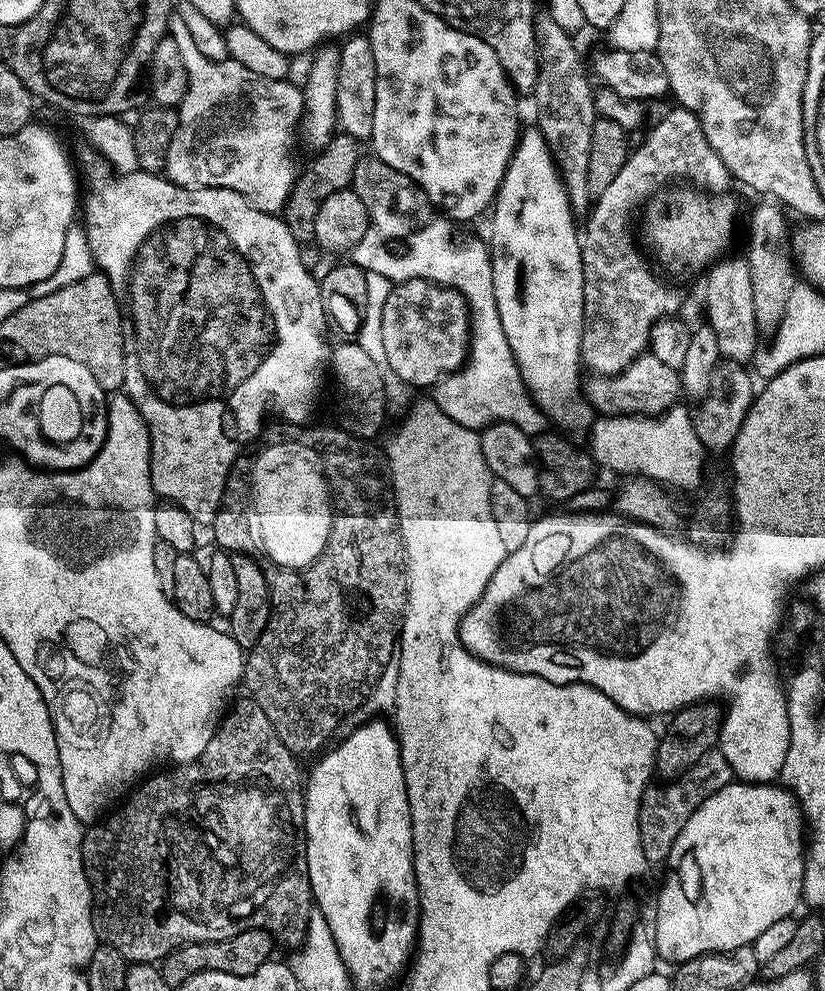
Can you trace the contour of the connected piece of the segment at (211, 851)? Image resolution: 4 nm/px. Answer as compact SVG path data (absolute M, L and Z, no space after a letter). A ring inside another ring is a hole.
M245 698L241 704L235 704L231 705L230 711L221 719L220 727L210 738L210 746L202 750L197 760L192 760L188 764L177 764L167 770L152 774L157 774L157 776L149 775L131 793L132 804L128 804L128 808L117 807L109 811L103 819L93 823L83 833L80 841L80 866L86 878L92 877L98 898L96 899L96 913L93 914L96 929L99 929L100 936L104 936L102 944L108 944L114 950L118 950L128 962L137 964L160 962L184 944L209 944L219 940L229 940L242 934L247 928L264 928L267 932L271 932L279 943L281 940L286 947L292 948L291 950L299 949L304 941L308 914L314 908L312 883L308 877L308 863L306 862L304 800L282 800L284 794L288 794L288 790L302 788L302 774L300 778L300 768L296 765L299 763L297 757L293 756L290 750L286 750L274 726L270 726L270 718L266 718L262 706L258 706L251 698ZM260 790L262 790L262 798L266 798L268 794L280 794L280 800L258 800L256 796Z

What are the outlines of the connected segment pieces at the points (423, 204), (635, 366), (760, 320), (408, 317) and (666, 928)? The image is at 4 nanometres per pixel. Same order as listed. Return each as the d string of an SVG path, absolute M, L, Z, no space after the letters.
M374 154L361 155L360 161L354 166L354 178L350 187L358 194L358 198L362 198L362 206L366 206L371 227L389 241L396 242L399 236L411 236L434 218L434 205L424 191L410 178L406 178L406 174L386 166L386 162Z
M643 354L617 376L593 375L585 383L584 396L597 413L605 416L659 417L681 399L681 373Z
M760 202L752 212L752 226L748 230L748 248L746 253L748 269L750 270L750 286L754 286L754 318L757 329L775 330L779 327L786 310L786 302L790 302L790 294L796 289L798 276L792 273L792 262L788 258L788 220L785 209L776 202Z
M406 280L395 285L386 298L386 306L379 320L382 330L382 350L387 371L397 376L405 385L428 388L440 383L445 376L463 368L470 352L470 313L468 301L454 288L443 288L431 280Z
M733 782L722 790L710 794L694 814L690 814L690 822L682 826L682 834L674 842L672 852L666 861L668 873L664 876L664 885L660 888L660 897L656 900L656 948L664 960L699 960L701 956L718 952L733 952L735 948L749 947L758 934L763 934L773 922L792 916L796 903L801 903L804 895L804 854L806 851L806 828L802 823L800 806L795 797L783 786L771 784L749 784L747 782Z

